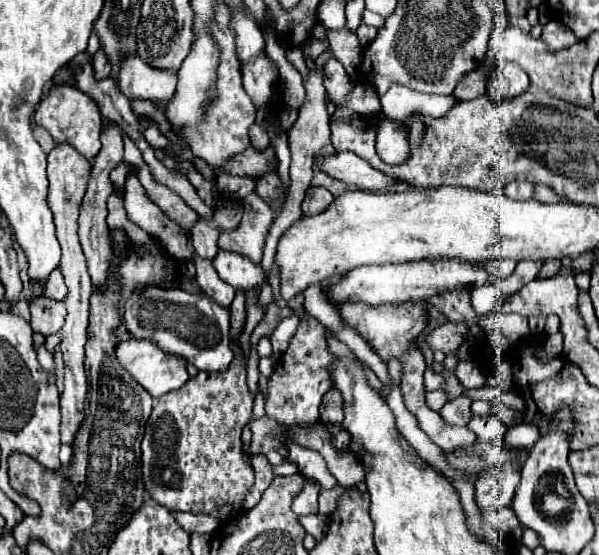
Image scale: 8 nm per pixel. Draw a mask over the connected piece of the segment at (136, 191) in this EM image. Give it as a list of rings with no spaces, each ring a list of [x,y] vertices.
[[[137,176],[126,180],[124,208],[128,219],[156,238],[175,261],[191,258],[194,249],[189,234],[149,199]]]

